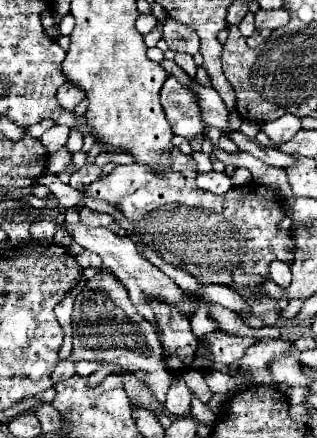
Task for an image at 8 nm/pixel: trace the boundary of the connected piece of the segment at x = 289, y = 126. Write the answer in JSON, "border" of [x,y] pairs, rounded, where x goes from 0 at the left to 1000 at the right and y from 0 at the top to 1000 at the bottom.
{"border":[[[896,260],[890,269],[877,269],[864,279],[826,283],[826,297],[852,315],[852,329],[871,338],[934,311],[934,301],[946,297],[946,269],[934,269],[921,260]]]}

